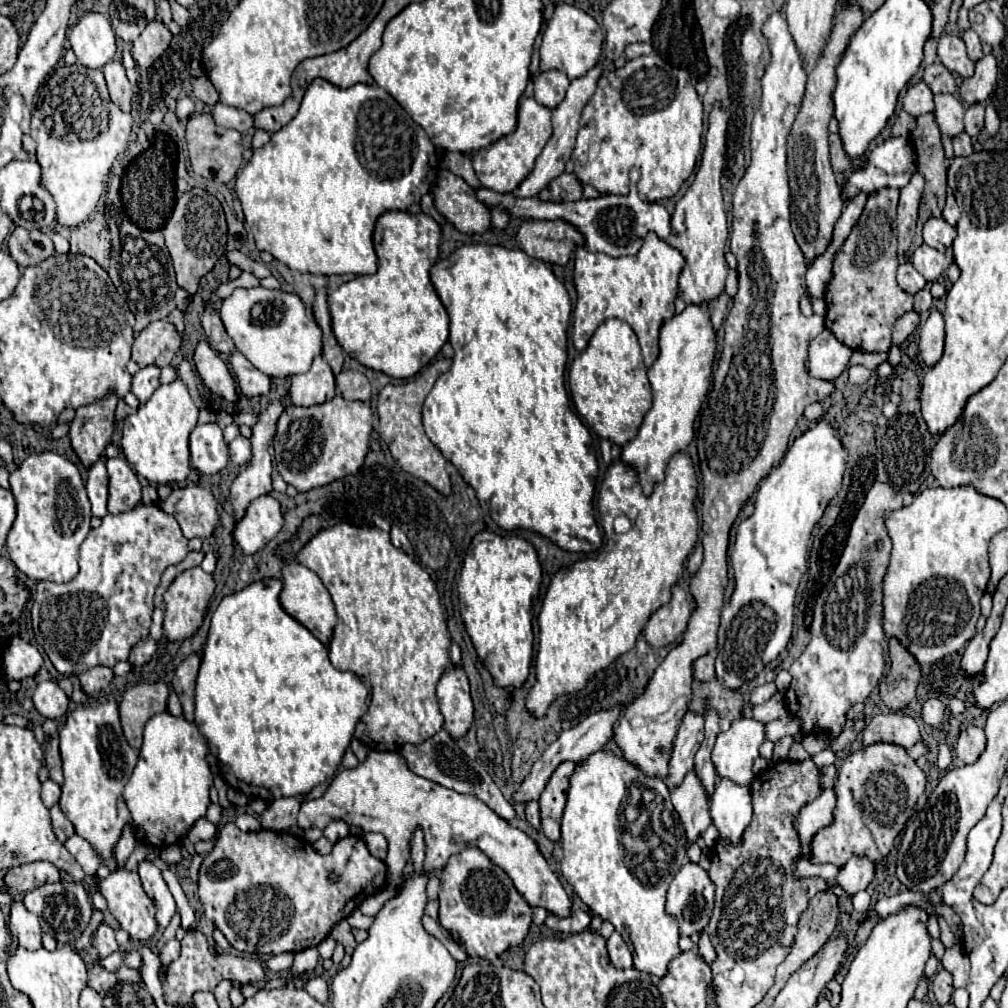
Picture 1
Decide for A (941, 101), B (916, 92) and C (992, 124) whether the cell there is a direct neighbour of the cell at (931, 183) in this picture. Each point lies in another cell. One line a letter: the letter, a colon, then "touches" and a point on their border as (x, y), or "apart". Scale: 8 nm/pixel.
A: touches (936, 123)
B: touches (924, 114)
C: apart

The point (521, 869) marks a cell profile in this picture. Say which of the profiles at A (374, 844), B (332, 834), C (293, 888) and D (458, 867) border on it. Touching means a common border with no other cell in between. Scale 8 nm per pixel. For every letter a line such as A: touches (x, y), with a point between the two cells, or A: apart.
A: touches (384, 838)
B: touches (335, 820)
C: touches (380, 889)
D: touches (494, 864)

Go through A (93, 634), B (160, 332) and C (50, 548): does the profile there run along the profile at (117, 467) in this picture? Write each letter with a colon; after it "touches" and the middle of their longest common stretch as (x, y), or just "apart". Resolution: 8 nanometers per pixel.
A: touches (130, 509)
B: apart
C: apart

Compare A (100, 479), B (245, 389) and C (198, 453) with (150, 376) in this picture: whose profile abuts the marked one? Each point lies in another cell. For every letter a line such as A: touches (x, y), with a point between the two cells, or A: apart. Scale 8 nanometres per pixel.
A: apart
B: apart
C: apart

